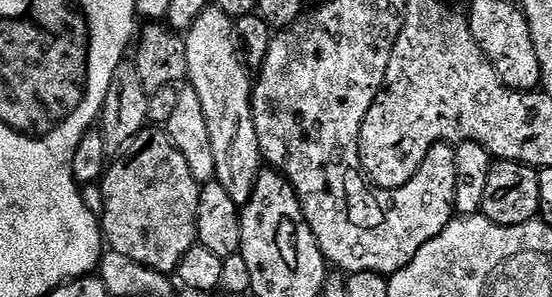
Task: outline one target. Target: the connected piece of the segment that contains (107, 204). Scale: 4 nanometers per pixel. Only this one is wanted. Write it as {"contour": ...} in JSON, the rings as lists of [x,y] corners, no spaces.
{"contour":[[[143,129],[132,139],[123,154],[107,164],[103,178],[98,183],[100,195],[104,198],[104,212],[101,210],[98,218],[107,246],[128,257],[131,262],[160,272],[175,272],[182,257],[186,257],[186,253],[190,253],[190,249],[198,243],[196,222],[201,186],[194,173],[190,173],[190,165],[186,165],[182,153],[178,153],[170,141],[167,130]]]}

